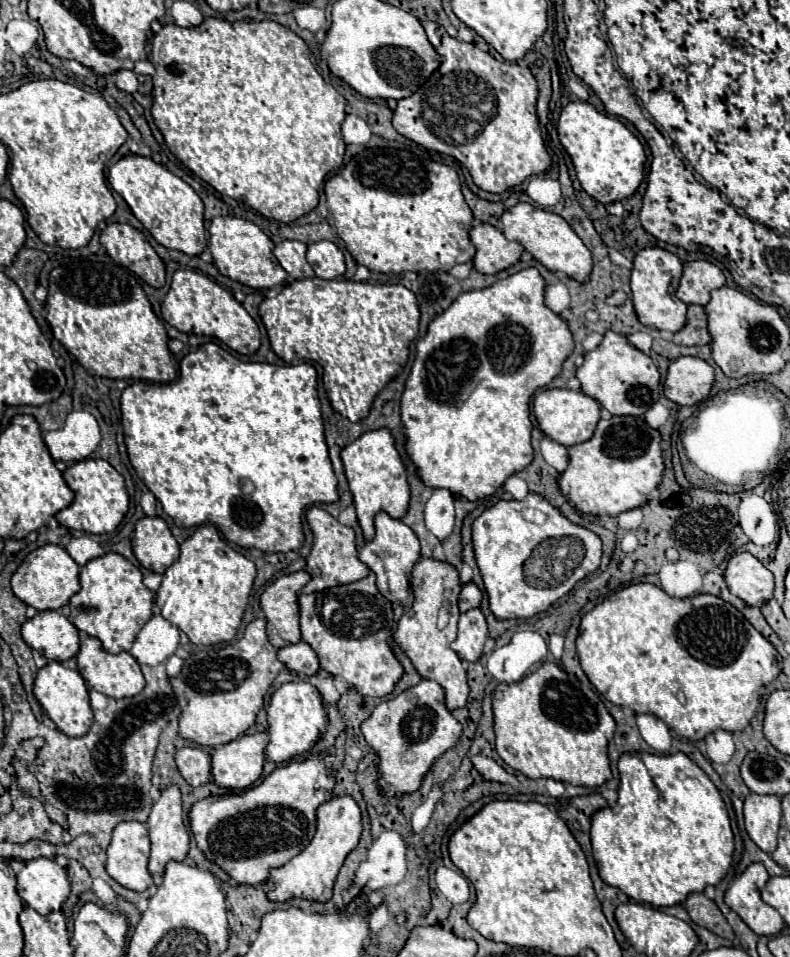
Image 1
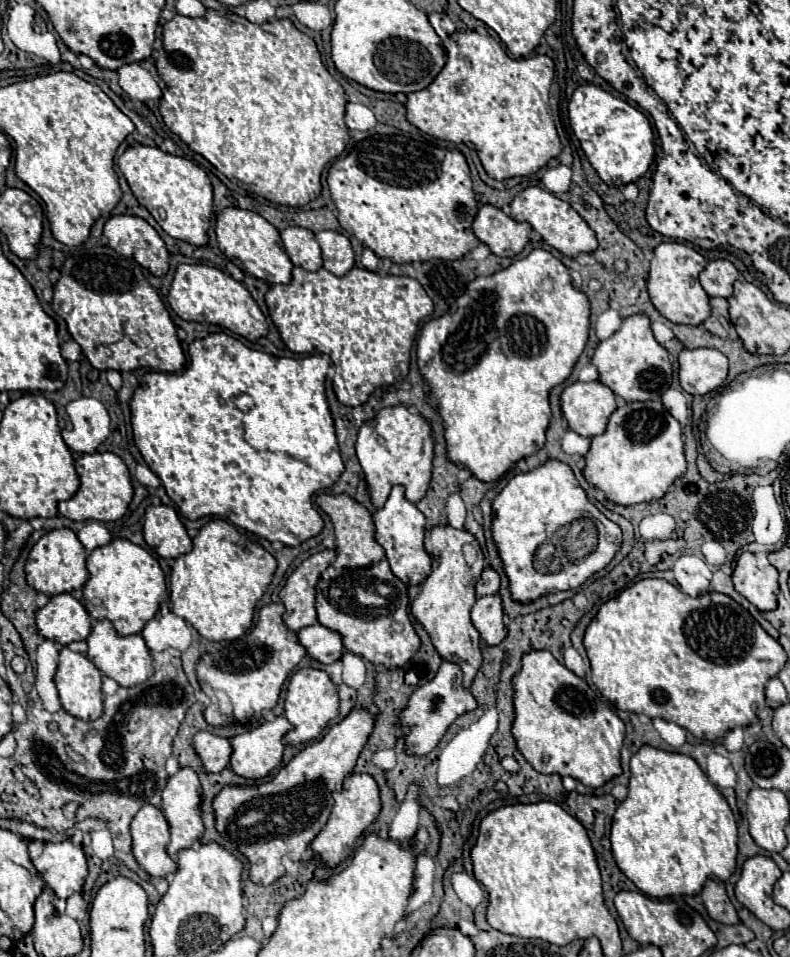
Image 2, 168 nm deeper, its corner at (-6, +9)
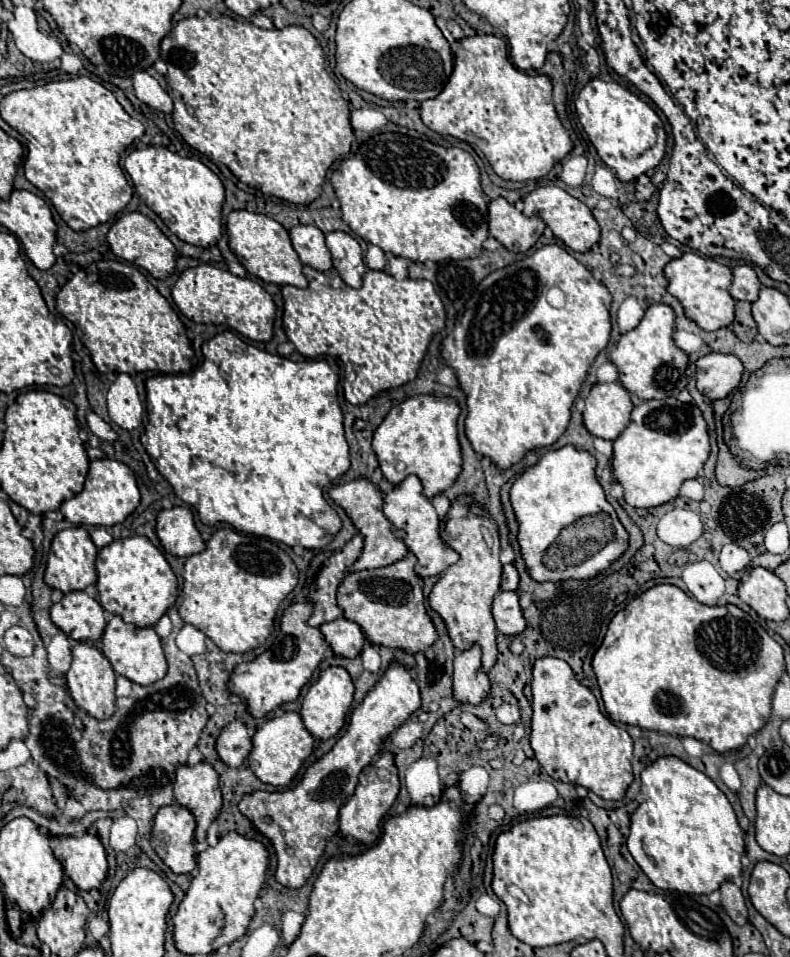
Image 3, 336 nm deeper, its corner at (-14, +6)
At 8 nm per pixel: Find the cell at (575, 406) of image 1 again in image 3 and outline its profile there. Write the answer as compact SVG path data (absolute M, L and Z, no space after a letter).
M616 381L596 383L584 403L584 425L594 437L614 441L630 421L630 393Z

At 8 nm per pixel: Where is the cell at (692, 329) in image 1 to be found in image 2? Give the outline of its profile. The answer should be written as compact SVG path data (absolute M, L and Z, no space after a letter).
M712 298L710 300L710 306L712 306L712 316L710 320L706 320L702 326L720 336L720 338L730 338L730 340L736 340L738 334L736 334L736 328L734 324L730 322L730 312L728 312L728 300L726 298Z

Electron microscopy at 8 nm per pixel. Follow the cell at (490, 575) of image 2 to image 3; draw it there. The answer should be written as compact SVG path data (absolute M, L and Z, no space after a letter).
M504 565L500 589L504 589L504 591L516 591L516 587L518 587L518 571L514 569L514 565Z

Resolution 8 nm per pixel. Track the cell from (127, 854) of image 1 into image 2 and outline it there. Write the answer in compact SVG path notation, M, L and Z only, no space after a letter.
M146 804L132 820L132 852L138 864L150 876L168 876L176 872L176 862L166 852L170 842L168 822L160 808Z

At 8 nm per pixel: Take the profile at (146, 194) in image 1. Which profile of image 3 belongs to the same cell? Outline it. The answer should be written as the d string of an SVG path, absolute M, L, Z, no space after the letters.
M148 145L132 151L124 161L124 169L132 177L138 195L178 239L196 247L216 245L222 235L224 185L202 161L180 157L163 146Z

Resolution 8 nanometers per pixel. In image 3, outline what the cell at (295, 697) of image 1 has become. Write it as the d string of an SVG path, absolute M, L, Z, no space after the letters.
M328 667L328 669L320 671L318 679L308 687L304 701L302 701L302 707L300 707L300 717L304 721L304 727L310 731L310 735L314 739L318 739L318 741L330 739L344 727L346 713L352 703L352 695L354 695L354 683L352 683L346 669Z

